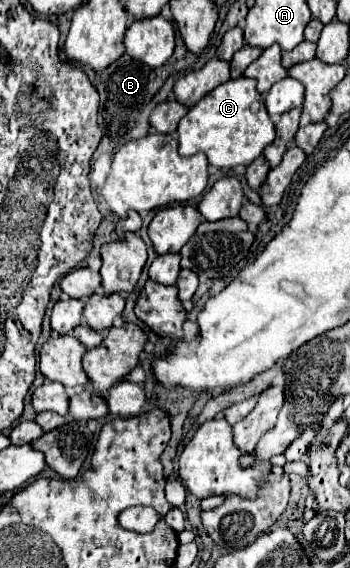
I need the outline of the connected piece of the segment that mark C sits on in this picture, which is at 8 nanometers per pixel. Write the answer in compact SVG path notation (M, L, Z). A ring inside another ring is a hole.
M242 76L218 86L206 94L200 104L190 108L188 116L182 118L178 126L178 154L192 156L200 150L208 156L212 166L230 170L234 166L250 166L250 162L262 156L264 148L272 144L274 138L276 128L266 112L262 94L256 90L256 82Z

